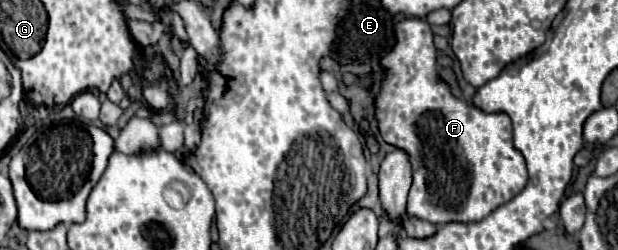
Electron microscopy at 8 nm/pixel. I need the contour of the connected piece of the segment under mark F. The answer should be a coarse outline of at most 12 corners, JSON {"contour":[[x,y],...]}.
{"contour":[[428,22],[396,24],[380,136],[408,214],[482,220],[528,182],[512,124],[454,98]]}

